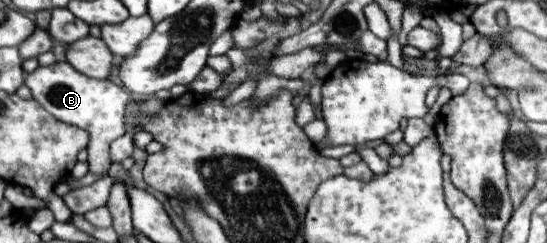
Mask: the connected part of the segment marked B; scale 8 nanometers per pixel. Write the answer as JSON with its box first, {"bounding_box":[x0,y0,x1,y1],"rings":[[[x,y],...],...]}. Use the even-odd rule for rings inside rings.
{"bounding_box":[26,63,134,175],"rings":[[[54,63],[48,67],[38,67],[34,73],[26,75],[28,89],[32,97],[48,109],[56,119],[76,125],[90,133],[88,143],[88,173],[92,175],[108,175],[110,169],[110,143],[124,135],[124,103],[134,97],[128,95],[122,87],[114,85],[108,79],[90,79],[68,63]]]}

